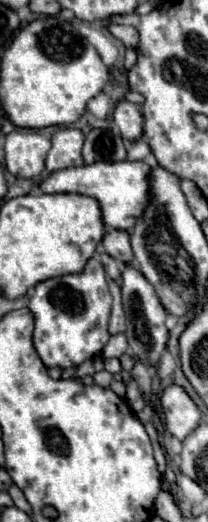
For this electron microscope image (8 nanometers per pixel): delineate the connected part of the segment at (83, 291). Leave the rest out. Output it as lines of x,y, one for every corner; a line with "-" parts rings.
96,258
88,260
82,274
50,278
34,288
34,294
28,302
28,308
34,314
34,348
46,368
66,370
102,352
110,340
108,296
106,272

